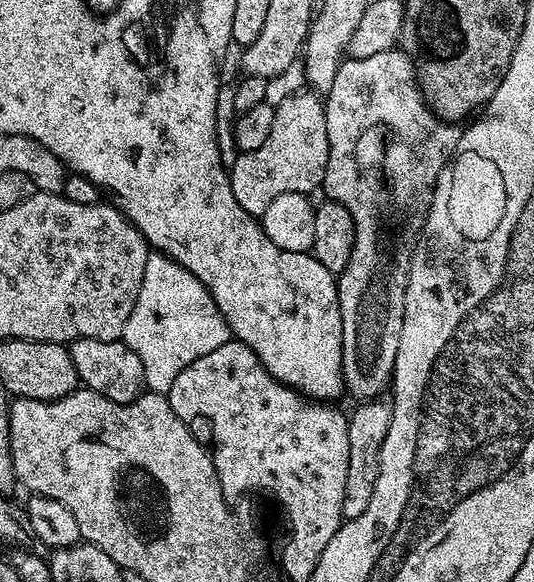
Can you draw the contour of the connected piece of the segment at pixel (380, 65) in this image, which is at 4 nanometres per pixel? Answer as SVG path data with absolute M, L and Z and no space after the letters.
M393 47L386 51L378 51L378 55L370 55L370 59L358 59L348 57L341 61L338 67L338 75L334 75L334 83L326 90L324 101L324 114L326 115L326 135L328 136L328 158L326 159L326 171L322 186L327 200L337 201L342 207L350 211L354 219L354 251L350 255L350 263L346 263L344 270L338 275L336 290L338 291L338 303L342 315L342 371L344 372L344 388L347 396L356 397L357 402L374 401L381 396L380 393L389 388L394 363L398 355L398 339L402 335L402 323L404 322L404 296L408 286L408 268L412 262L412 250L418 234L424 228L424 219L428 216L428 208L434 195L434 187L438 183L438 175L444 166L452 160L460 142L461 130L451 121L443 121L436 116L436 112L428 106L424 100L424 93L420 90L420 83L416 80L416 68L407 53L399 47Z

